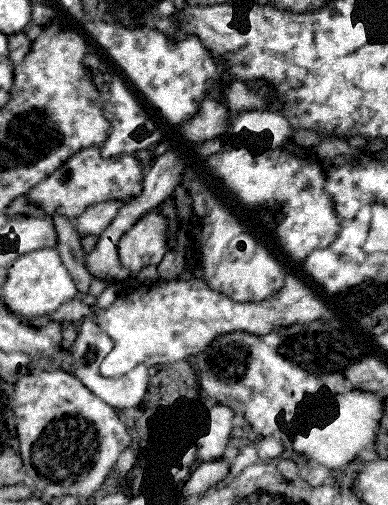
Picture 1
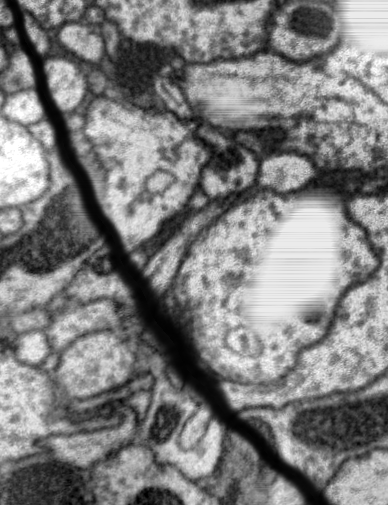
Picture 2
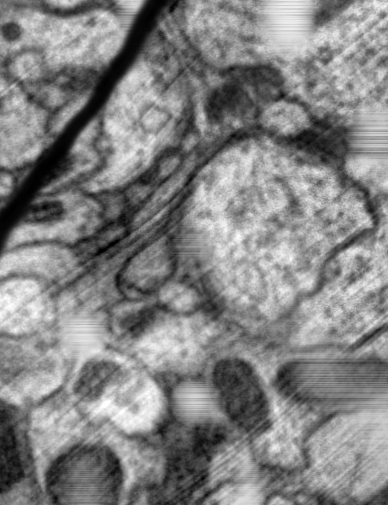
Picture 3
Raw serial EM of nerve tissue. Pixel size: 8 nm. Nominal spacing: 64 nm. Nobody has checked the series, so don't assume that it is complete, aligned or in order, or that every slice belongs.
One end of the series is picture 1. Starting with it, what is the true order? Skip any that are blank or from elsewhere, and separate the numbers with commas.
1, 2, 3

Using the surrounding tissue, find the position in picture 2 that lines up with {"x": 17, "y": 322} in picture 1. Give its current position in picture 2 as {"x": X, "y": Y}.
{"x": 84, "y": 403}

